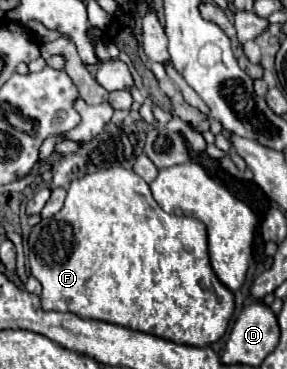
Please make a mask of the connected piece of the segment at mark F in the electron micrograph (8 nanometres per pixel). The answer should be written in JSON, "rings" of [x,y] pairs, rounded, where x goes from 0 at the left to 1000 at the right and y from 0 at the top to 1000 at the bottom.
{"rings":[[[422,450],[254,488],[226,558],[185,591],[108,618],[101,678],[108,743],[150,775],[150,840],[254,846],[296,867],[352,867],[666,938],[756,927],[812,856],[812,791],[763,764],[728,715],[714,607],[672,585],[568,575],[533,542],[519,499]]]}

